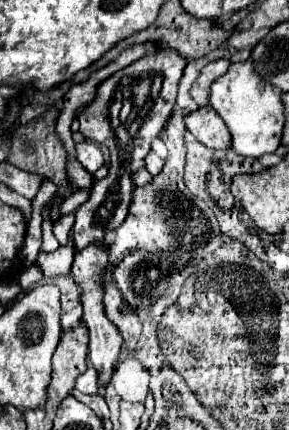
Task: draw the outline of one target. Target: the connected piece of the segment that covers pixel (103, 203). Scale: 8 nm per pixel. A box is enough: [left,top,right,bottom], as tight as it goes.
[72,48,186,250]

